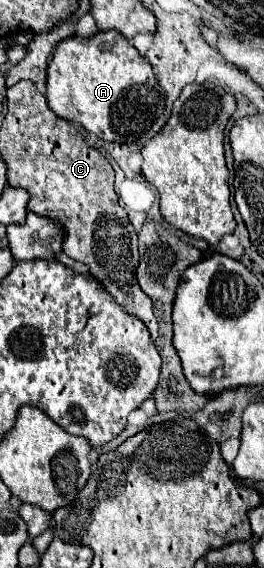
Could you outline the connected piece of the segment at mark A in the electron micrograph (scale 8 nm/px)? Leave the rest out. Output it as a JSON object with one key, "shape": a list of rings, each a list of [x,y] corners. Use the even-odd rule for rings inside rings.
{"shape":[[[102,31],[92,37],[66,37],[54,51],[48,65],[46,99],[58,117],[80,123],[104,141],[132,143],[164,111],[162,97],[154,93],[156,75],[152,65],[118,31]]]}

